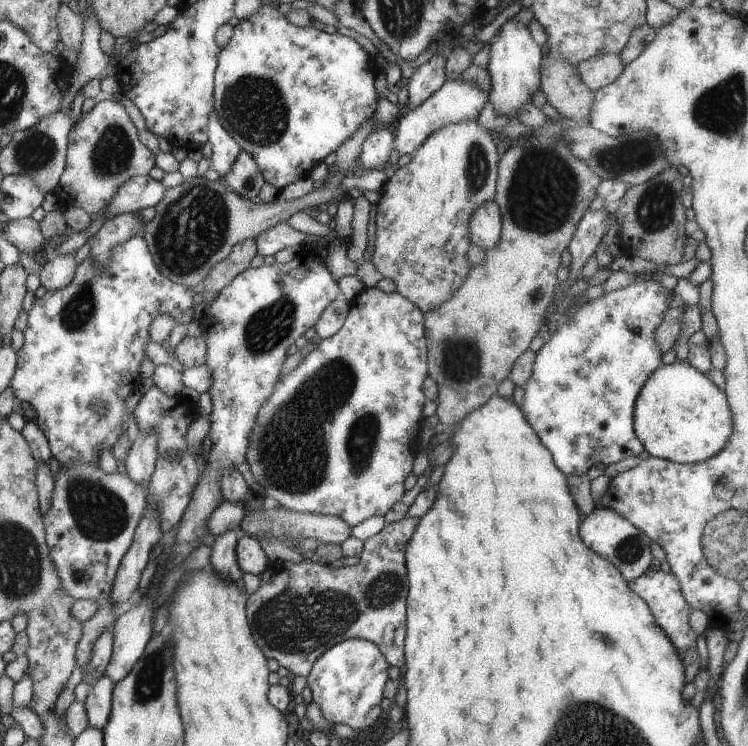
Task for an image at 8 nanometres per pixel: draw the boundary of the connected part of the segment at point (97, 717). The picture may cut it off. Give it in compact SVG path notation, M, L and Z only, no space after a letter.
M105 674L91 685L91 692L84 701L89 727L97 728L97 730L105 728L110 713L110 698L113 685L114 682Z

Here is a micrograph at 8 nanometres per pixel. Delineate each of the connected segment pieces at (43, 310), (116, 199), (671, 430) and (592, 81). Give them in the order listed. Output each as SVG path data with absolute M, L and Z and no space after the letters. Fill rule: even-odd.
M139 235L133 236L126 242L111 248L108 262L107 260L99 261L97 258L87 257L76 267L73 279L67 286L57 291L47 290L41 298L34 298L31 310L26 312L26 324L21 330L23 333L23 346L16 352L16 366L9 386L12 388L14 399L17 402L25 401L29 403L32 410L36 412L33 422L43 435L45 435L51 455L55 457L59 464L71 465L75 461L78 461L81 463L90 463L97 467L96 448L103 446L103 448L111 449L112 445L116 443L117 438L122 433L125 433L125 430L128 428L127 422L130 415L126 414L123 401L130 393L141 386L142 379L138 367L145 357L143 346L149 341L148 329L151 321L155 316L163 313L169 314L174 320L181 312L187 310L189 307L193 308L196 301L196 297L185 286L172 284L170 281L167 281L167 278L159 274L149 255L145 240ZM96 405L100 405L100 411L94 409Z
M134 175L119 186L111 201L103 208L103 216L109 219L117 214L153 207L165 192L166 188L159 181L152 180L148 175Z
M681 355L674 362L651 371L634 403L633 429L643 449L650 456L675 463L697 463L714 456L731 435L731 414L726 397L710 378L690 366Z
M601 54L576 65L580 80L592 92L614 82L624 70L624 64L617 54Z

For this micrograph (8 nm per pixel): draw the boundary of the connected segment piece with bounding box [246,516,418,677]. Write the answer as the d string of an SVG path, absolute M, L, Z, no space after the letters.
M414 517L401 518L397 522L391 522L390 524L384 524L383 528L377 532L377 534L372 535L363 542L362 552L359 556L359 562L353 564L353 566L342 567L339 569L331 569L331 566L321 564L319 561L313 559L312 557L305 556L302 562L298 564L293 564L293 562L285 562L281 560L275 560L273 562L268 562L268 566L259 575L259 588L249 595L246 601L246 616L249 628L251 628L251 638L253 642L257 645L257 648L261 650L263 656L266 659L273 659L278 666L283 666L288 670L289 674L294 676L304 676L308 675L311 670L311 665L315 662L316 658L319 658L325 650L330 646L341 642L342 640L347 640L348 638L358 638L359 640L366 640L367 642L372 642L377 646L377 650L381 652L385 662L388 666L395 666L400 671L404 666L404 652L403 652L403 634L405 634L405 598L407 595L407 578L406 569L404 566L404 551L405 544L407 540L411 537L414 527L417 525L418 519Z

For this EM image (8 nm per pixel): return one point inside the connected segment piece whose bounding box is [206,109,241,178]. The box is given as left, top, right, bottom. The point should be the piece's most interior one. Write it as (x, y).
(224, 150)

